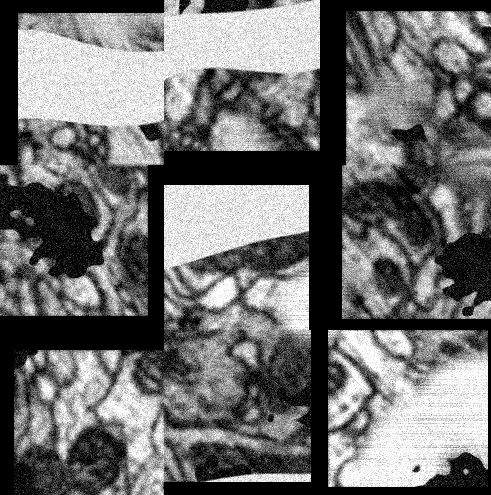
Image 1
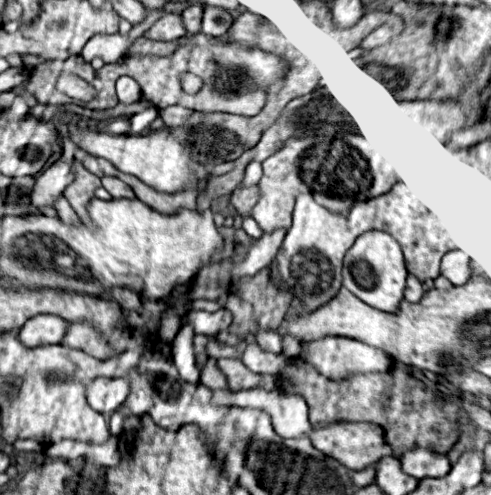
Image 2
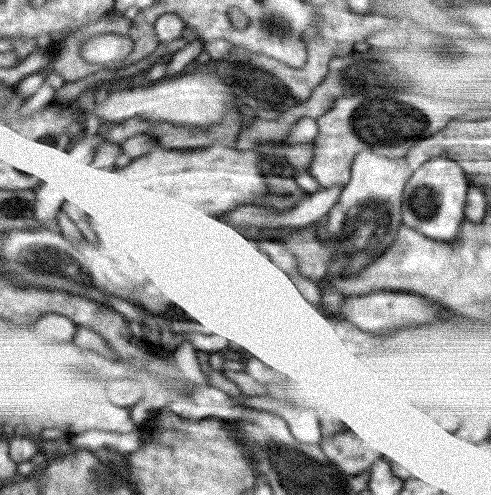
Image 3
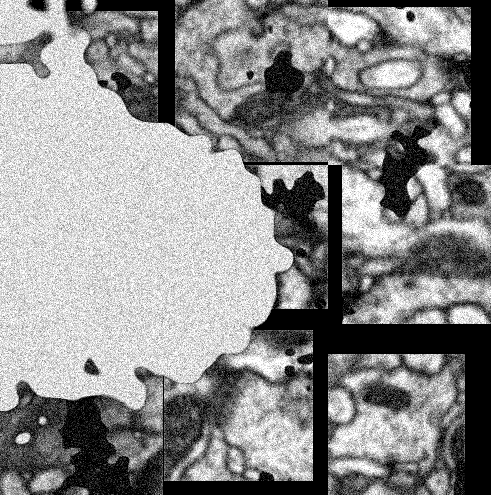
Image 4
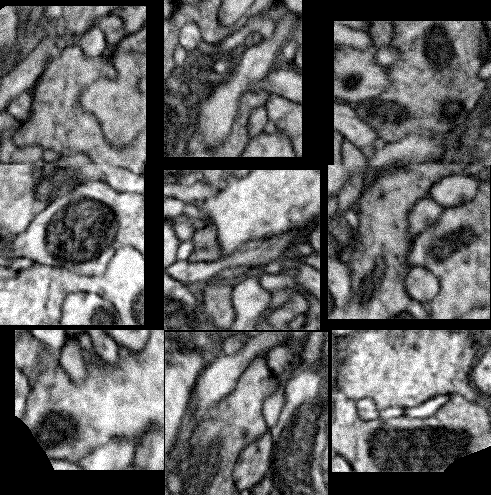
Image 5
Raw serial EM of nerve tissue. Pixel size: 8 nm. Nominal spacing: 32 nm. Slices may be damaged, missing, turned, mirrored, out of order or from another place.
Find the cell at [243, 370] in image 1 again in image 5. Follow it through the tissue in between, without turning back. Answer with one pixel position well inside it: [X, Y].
[414, 358]

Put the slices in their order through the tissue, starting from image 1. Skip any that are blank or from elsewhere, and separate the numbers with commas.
1, 2, 3, 4, 5

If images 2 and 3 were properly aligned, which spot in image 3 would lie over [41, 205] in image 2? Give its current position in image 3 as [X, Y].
[43, 218]

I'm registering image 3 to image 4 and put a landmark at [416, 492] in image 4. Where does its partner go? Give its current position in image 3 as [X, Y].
[44, 460]

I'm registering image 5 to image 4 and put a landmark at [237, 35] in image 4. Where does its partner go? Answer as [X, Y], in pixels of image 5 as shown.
[96, 85]

